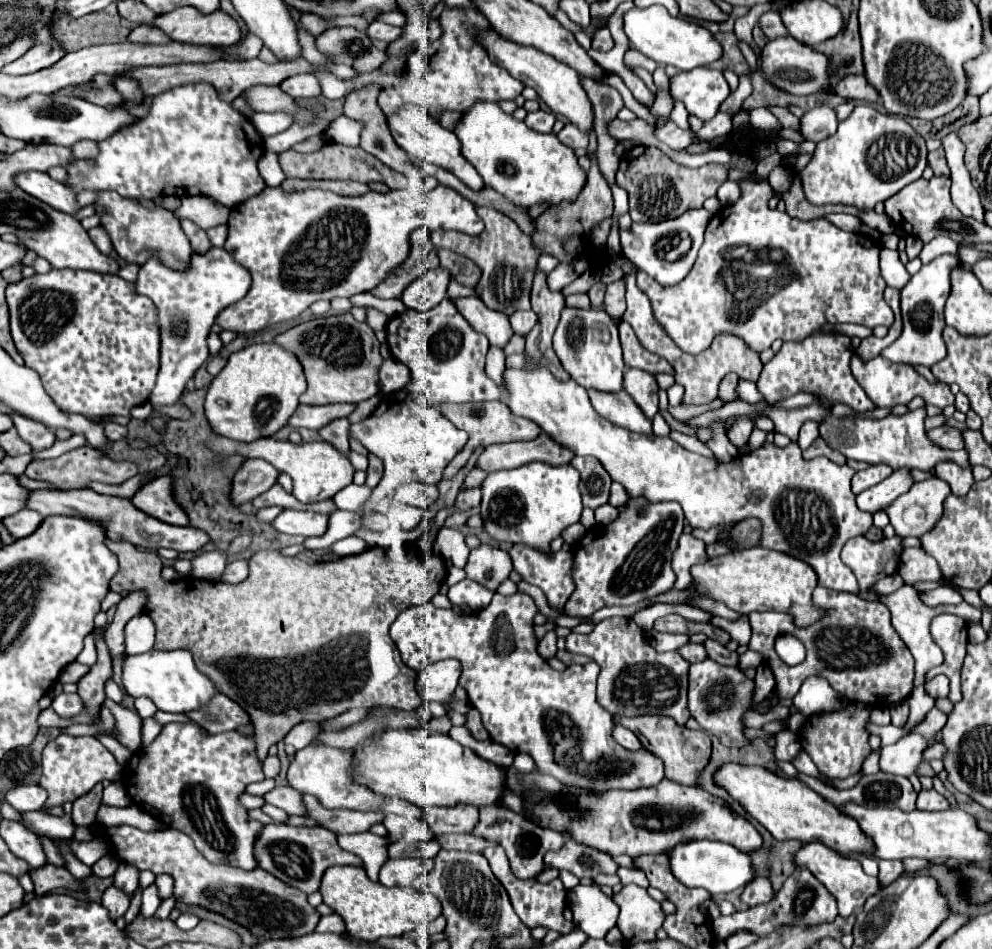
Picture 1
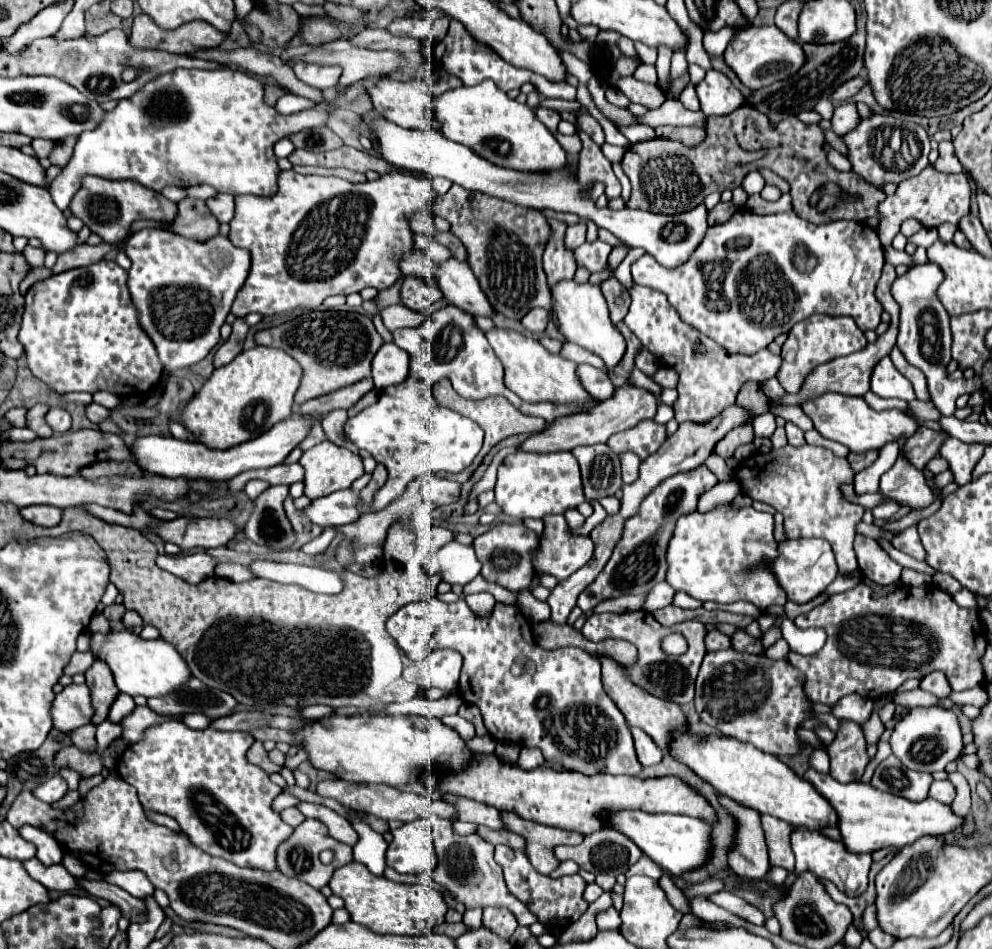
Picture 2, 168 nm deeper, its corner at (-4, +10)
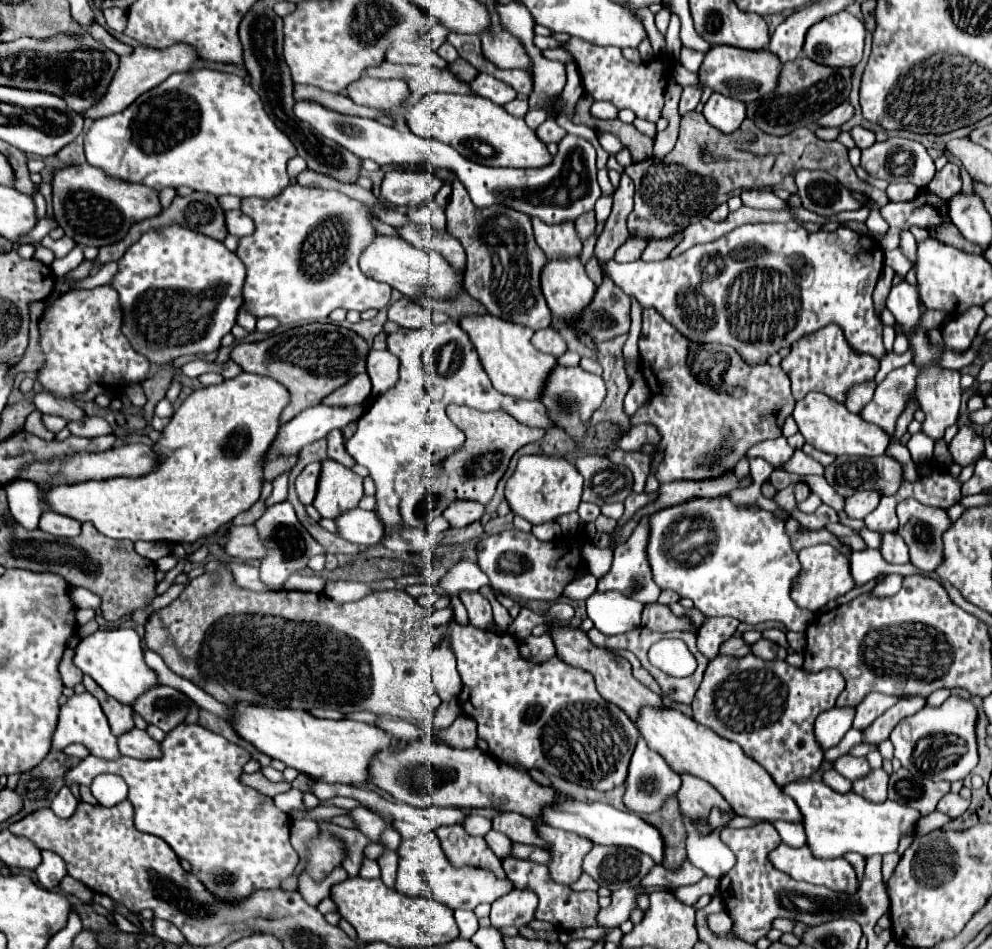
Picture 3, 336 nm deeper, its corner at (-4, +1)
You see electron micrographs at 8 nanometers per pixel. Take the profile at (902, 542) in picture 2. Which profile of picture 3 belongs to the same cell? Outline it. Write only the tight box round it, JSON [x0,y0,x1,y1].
[880,533,908,563]

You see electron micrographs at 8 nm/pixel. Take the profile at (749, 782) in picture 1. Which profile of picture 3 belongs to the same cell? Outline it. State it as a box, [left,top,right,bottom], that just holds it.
[636,705,802,823]

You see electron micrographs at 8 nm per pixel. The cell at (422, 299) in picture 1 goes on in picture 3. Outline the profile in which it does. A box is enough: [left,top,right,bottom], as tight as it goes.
[388,297,430,329]

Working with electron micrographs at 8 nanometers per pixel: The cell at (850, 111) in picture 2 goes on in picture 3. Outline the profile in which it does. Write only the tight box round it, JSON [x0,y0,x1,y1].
[850,127,876,149]

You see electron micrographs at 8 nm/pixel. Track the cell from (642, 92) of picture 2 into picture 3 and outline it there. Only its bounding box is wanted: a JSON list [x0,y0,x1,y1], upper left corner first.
[564,37,672,123]

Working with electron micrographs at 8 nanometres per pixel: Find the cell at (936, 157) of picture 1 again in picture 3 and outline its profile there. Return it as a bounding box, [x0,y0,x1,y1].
[926,163,962,197]

